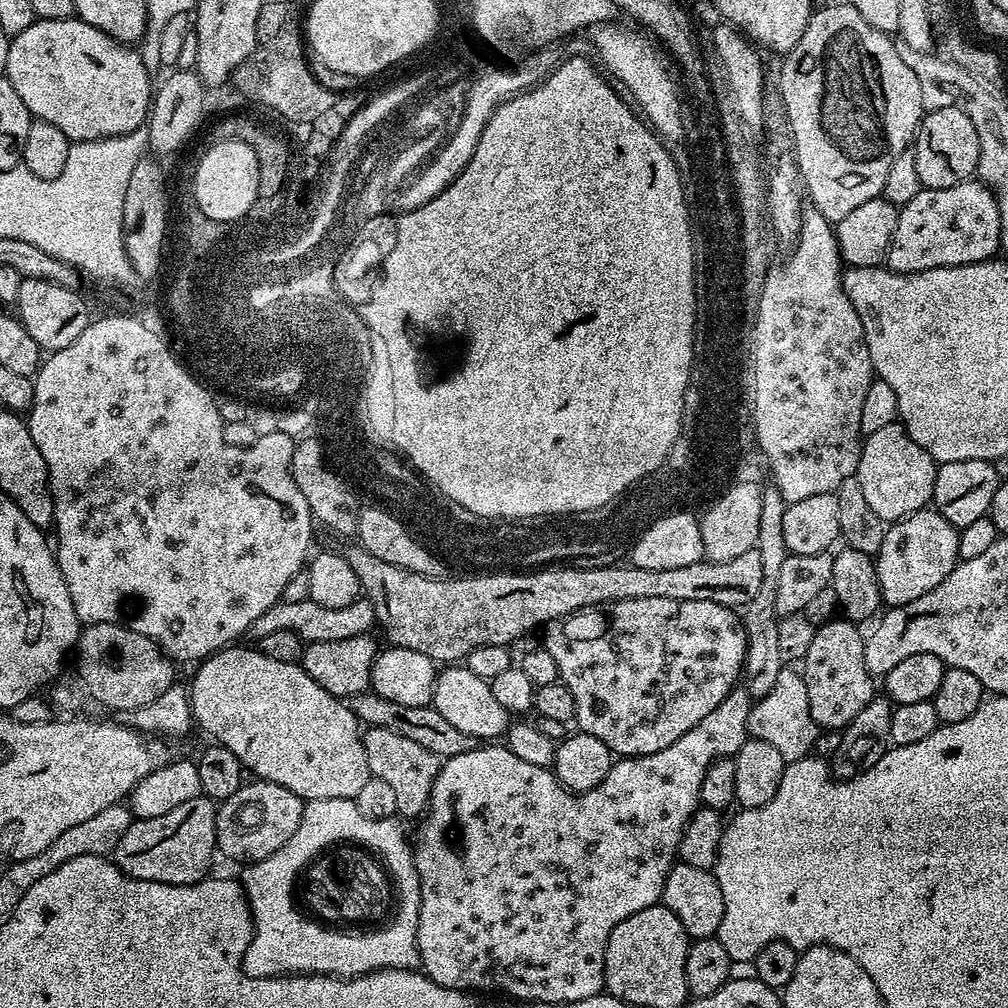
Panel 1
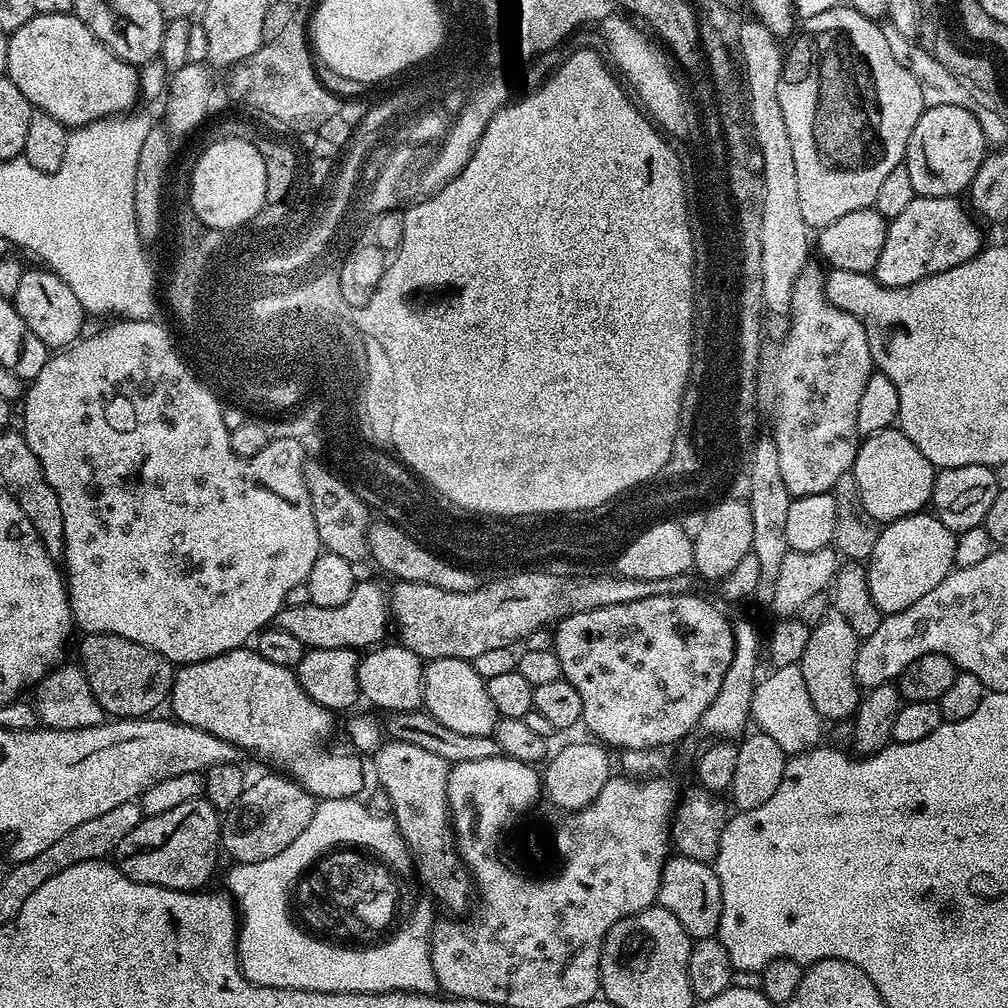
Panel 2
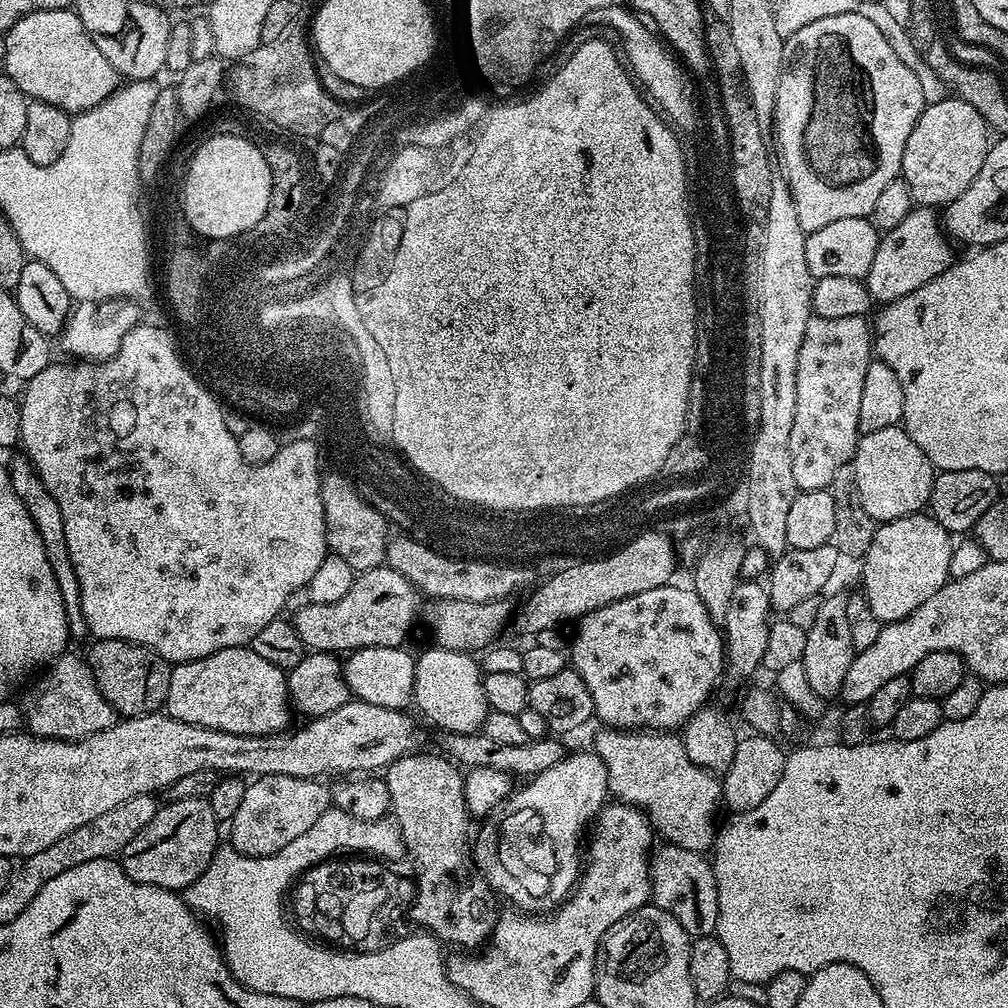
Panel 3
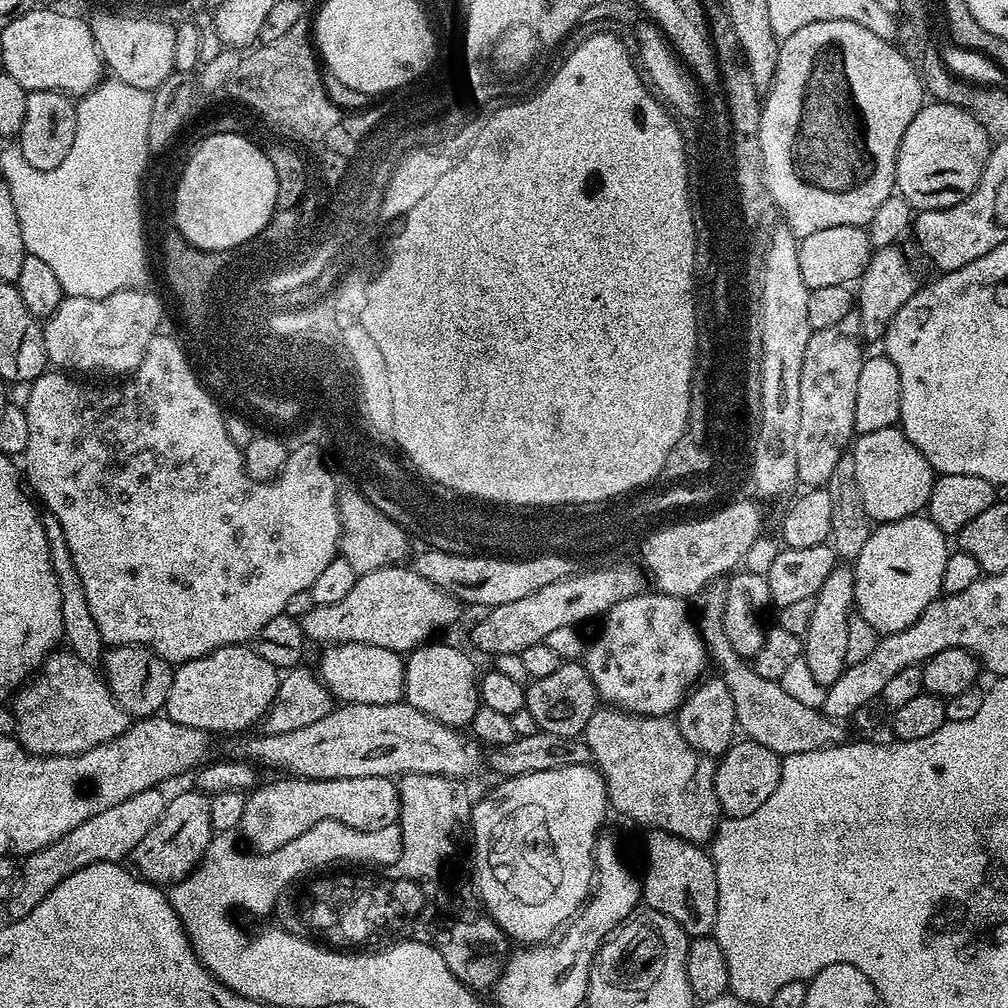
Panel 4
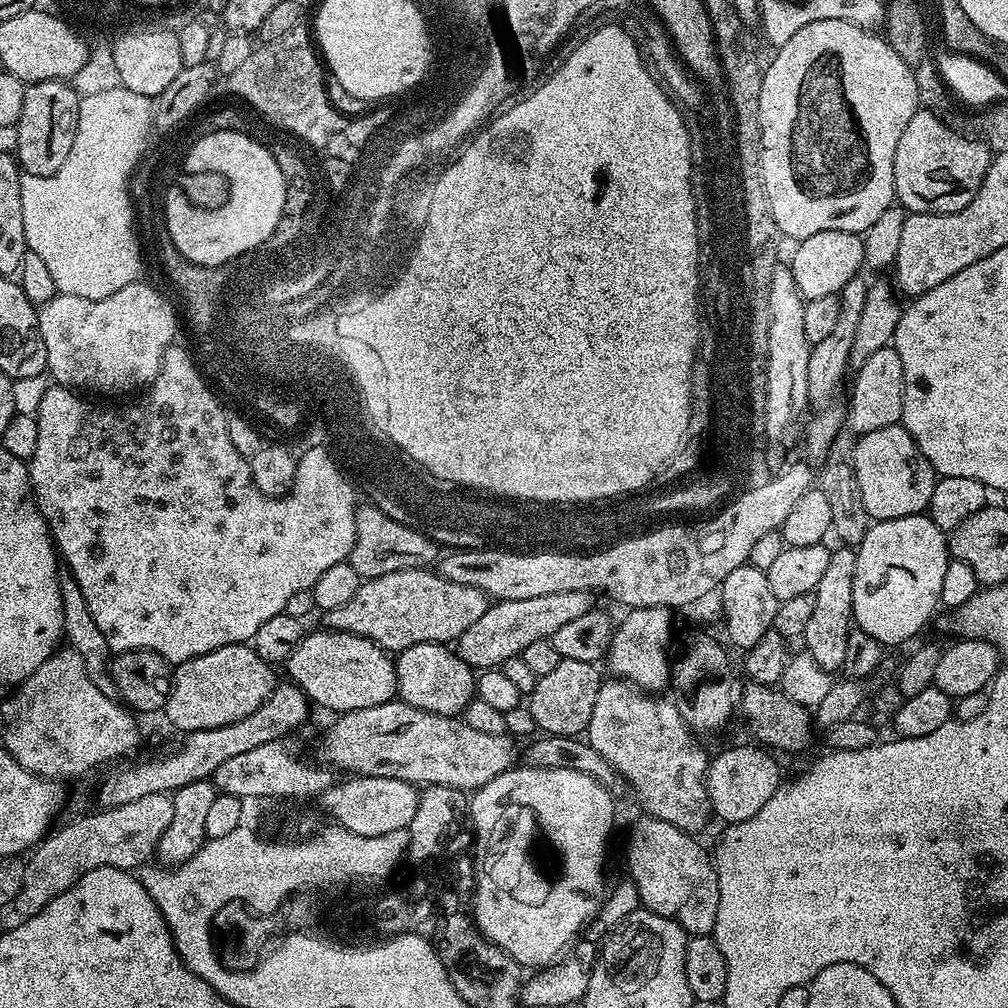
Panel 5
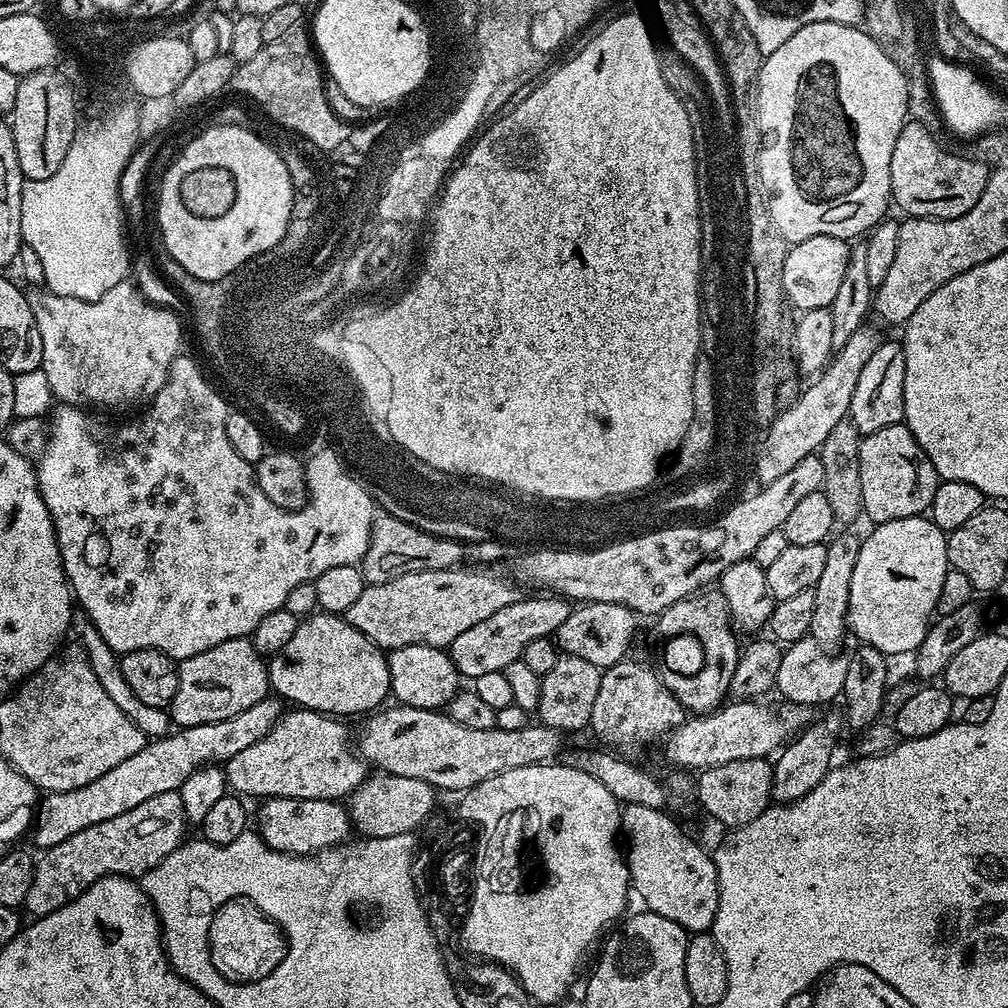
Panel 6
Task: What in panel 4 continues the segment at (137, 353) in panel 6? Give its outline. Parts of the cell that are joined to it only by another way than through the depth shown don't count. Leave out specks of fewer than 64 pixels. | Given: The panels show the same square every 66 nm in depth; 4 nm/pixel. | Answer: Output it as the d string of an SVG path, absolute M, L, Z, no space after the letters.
M143 287L123 288L106 298L65 295L56 313L42 324L49 365L72 374L135 372L146 354L146 346L161 331L160 319L164 316L159 298L144 291Z

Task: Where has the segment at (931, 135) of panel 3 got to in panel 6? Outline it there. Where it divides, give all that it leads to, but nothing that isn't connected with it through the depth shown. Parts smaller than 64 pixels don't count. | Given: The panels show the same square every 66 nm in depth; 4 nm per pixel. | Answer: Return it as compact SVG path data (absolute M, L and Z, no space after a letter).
M915 122L905 123L904 129L898 134L898 142L894 142L894 154L890 154L890 186L892 187L892 198L895 207L900 207L904 214L908 216L928 216L931 220L949 220L950 218L958 218L962 214L966 214L966 210L970 210L970 206L974 206L974 202L978 202L978 198L982 198L982 190L986 190L986 182L990 175L990 168L984 161L973 158L971 155L959 156L956 152L947 152L934 137L931 136L929 129L925 125Z

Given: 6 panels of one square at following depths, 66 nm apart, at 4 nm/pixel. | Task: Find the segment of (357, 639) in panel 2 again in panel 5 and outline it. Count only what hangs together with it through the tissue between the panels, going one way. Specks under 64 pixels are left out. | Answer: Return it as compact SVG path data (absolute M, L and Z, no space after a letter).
M407 568L363 581L350 602L323 613L322 619L333 632L349 632L373 640L379 648L398 654L402 649L422 642L448 644L459 641L460 636L486 614L489 603L489 597L482 590L450 582L439 571Z

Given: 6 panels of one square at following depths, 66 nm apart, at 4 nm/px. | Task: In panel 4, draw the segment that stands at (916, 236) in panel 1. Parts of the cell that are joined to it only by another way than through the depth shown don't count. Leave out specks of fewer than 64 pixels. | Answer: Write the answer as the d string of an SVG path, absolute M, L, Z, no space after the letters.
M893 246L873 251L864 273L860 275L858 287L854 292L854 304L855 307L860 307L858 315L864 339L868 342L880 342L883 341L894 314L898 314L898 310L902 310L902 306L906 306L906 302L910 302L910 298L914 298L916 291L922 287L922 279L920 280L919 274L912 269L907 254L900 246Z

